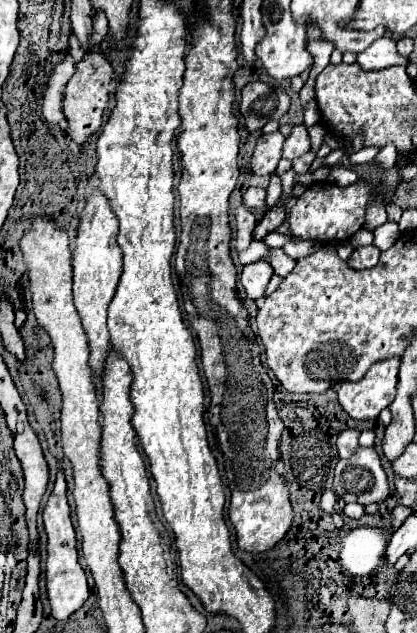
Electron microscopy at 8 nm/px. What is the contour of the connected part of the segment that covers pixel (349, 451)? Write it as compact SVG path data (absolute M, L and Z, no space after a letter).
M348 428L348 430L340 432L338 442L336 442L338 452L340 452L340 458L348 460L348 458L352 458L352 454L358 450L358 434L360 434L360 432L358 432L356 428Z

